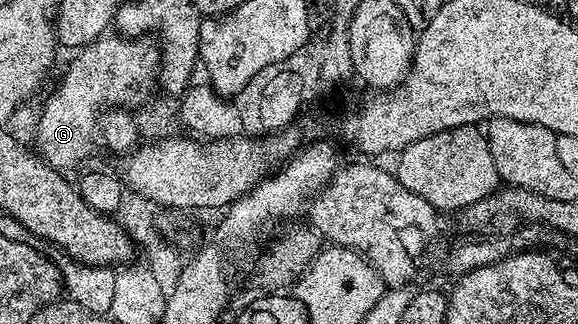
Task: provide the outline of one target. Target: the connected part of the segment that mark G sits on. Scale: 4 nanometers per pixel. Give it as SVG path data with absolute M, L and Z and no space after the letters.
M104 34L72 55L75 57L72 58L59 89L48 98L47 105L39 116L39 129L35 132L35 140L39 143L38 155L48 164L60 170L77 167L91 148L91 135L94 132L96 135L97 121L104 110L116 106L138 106L152 95L157 84L160 49L149 41L147 38Z

